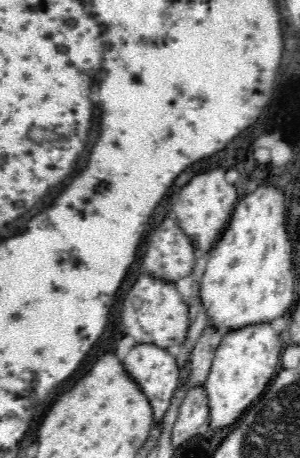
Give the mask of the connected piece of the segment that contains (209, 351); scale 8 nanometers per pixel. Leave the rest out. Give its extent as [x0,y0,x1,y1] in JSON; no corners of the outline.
[190,322,223,387]

